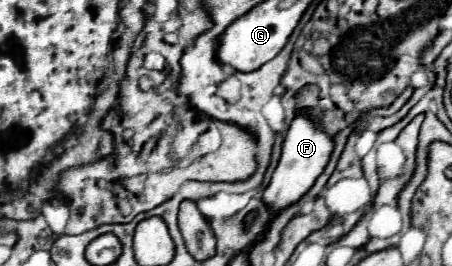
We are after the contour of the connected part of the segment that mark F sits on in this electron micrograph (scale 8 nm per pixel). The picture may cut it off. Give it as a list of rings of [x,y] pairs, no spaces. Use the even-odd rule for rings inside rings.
[[[300,113],[294,117],[294,121],[286,133],[286,141],[282,145],[280,163],[272,175],[270,185],[266,187],[266,191],[262,195],[262,201],[268,205],[272,215],[278,215],[286,207],[298,203],[308,193],[308,189],[314,185],[314,181],[320,177],[320,173],[328,165],[332,151],[334,151],[332,139],[320,131],[320,127],[312,115]]]

